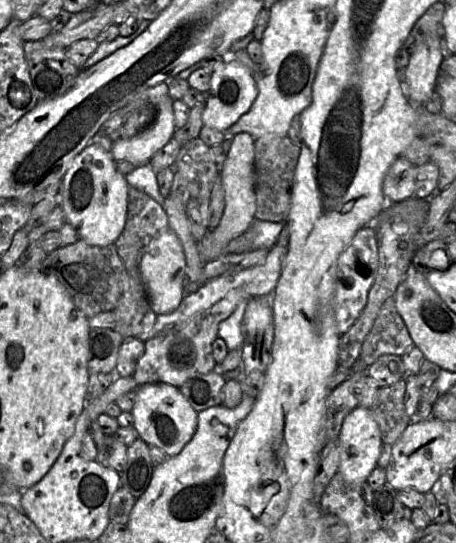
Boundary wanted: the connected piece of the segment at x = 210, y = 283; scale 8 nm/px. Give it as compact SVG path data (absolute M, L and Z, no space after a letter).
M274 245L263 264L208 280L195 293L185 296L174 311L157 315L154 336L145 342L144 354L132 375L137 386L166 383L180 388L195 375L213 371L217 363L212 355L212 343L218 337L219 324L241 301L271 297L285 266L287 252L287 247Z

